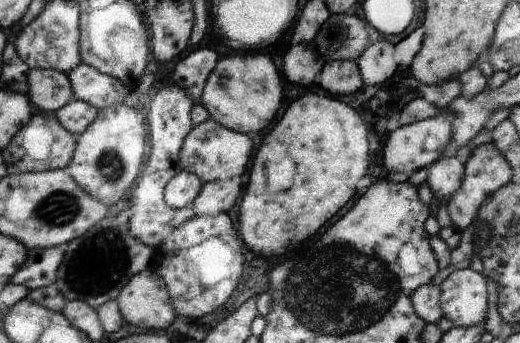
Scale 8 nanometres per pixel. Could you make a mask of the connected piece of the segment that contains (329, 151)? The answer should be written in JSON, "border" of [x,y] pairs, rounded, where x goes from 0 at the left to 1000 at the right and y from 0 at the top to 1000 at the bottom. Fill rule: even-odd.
{"border":[[[587,274],[556,309],[548,344],[506,408],[483,496],[483,531],[463,589],[463,688],[471,711],[506,746],[544,746],[563,717],[610,682],[644,624],[679,583],[687,531],[706,507],[713,414],[706,408],[706,356],[644,280]]]}

